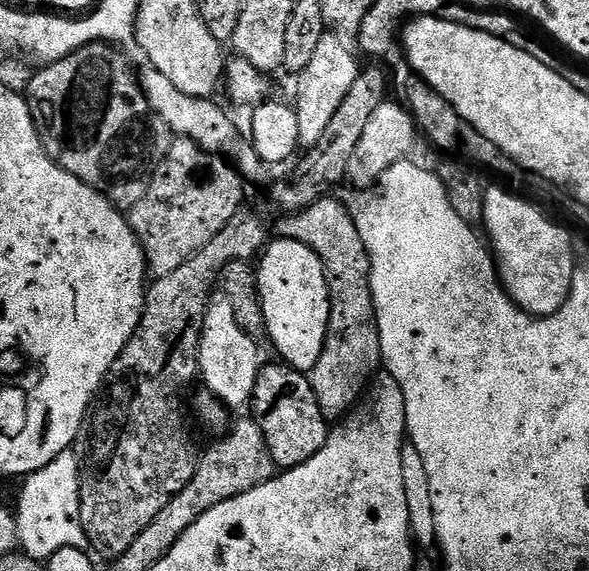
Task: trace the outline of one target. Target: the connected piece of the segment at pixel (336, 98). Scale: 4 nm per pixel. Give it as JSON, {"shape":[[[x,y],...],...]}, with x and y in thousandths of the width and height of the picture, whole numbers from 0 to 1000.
{"shape":[[[555,54],[537,81],[530,95],[530,110],[516,119],[513,128],[504,130],[506,172],[496,177],[496,189],[503,200],[506,217],[506,252],[514,263],[530,259],[543,250],[543,236],[550,236],[550,222],[577,194],[577,180],[584,180],[584,166],[591,166],[598,145],[604,145],[611,126],[611,112],[601,102],[603,95],[565,58]]]}

